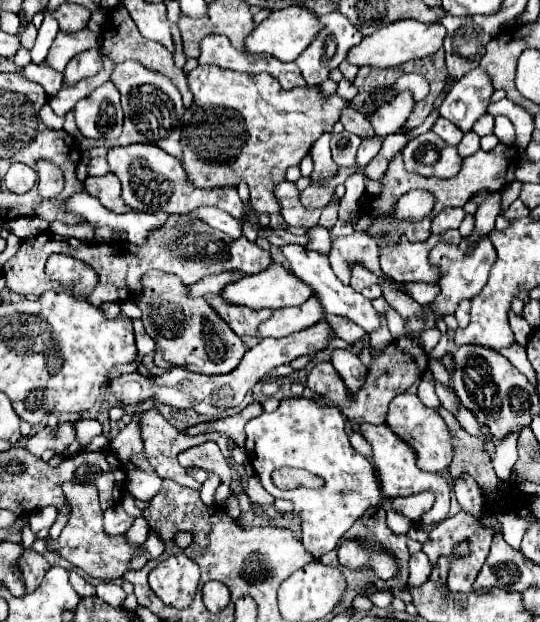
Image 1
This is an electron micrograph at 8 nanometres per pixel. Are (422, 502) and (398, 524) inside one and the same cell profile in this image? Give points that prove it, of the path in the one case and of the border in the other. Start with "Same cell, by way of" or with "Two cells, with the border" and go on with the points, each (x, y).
Two cells, with the border (391, 499), (393, 509), (396, 509), (397, 513), (402, 513), (407, 519), (410, 519), (414, 524)

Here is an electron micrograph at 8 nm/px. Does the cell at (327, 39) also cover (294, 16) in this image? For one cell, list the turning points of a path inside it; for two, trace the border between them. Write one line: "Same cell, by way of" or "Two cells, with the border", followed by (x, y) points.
Two cells, with the border (296, 61), (296, 58), (304, 53), (304, 50), (310, 46), (317, 38), (317, 35), (325, 28), (324, 25), (321, 25), (319, 17)

